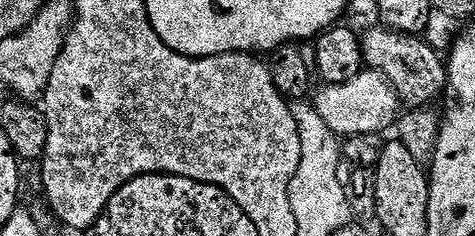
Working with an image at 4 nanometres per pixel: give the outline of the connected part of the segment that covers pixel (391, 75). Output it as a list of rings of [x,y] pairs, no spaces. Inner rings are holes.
[[[385,26],[377,27],[367,36],[361,37],[365,63],[373,71],[384,73],[386,80],[398,91],[399,97],[405,103],[406,100],[410,103],[408,105],[411,109],[433,105],[433,100],[446,91],[447,61],[421,35],[396,32]]]

